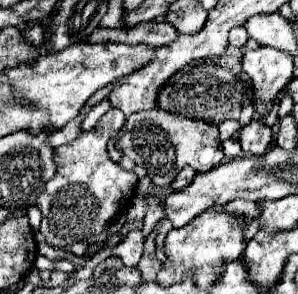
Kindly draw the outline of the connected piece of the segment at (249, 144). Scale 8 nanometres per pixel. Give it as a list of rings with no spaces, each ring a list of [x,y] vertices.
[[[252,120],[240,132],[240,146],[246,154],[264,154],[264,150],[270,148],[270,142],[272,142],[272,130],[260,120]]]

